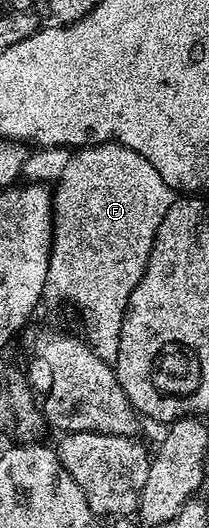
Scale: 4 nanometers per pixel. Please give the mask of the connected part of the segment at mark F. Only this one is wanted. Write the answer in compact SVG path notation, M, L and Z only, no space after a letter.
M112 141L70 153L69 163L56 181L52 196L53 243L45 281L48 297L62 298L81 310L89 325L89 346L103 361L116 363L118 336L129 297L147 268L155 232L159 232L159 224L175 200L175 191L155 168L151 168L151 164L147 164L147 160L143 160L143 156L139 156L139 152Z

